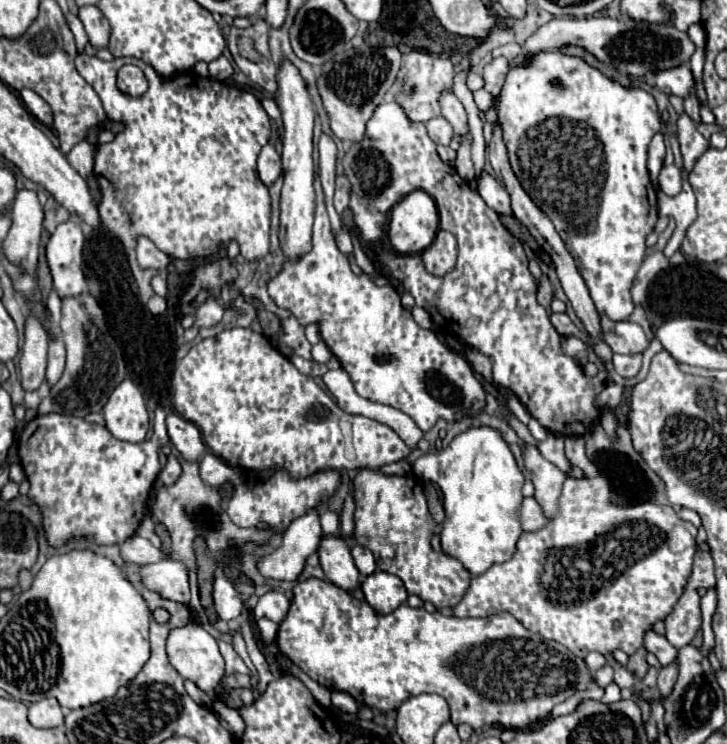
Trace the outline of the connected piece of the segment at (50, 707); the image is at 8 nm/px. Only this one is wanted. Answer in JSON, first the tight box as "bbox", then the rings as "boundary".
{"bbox":[29,699,63,727],"boundary":[[[41,699],[29,705],[29,723],[33,727],[61,727],[63,725],[63,711],[57,699]]]}

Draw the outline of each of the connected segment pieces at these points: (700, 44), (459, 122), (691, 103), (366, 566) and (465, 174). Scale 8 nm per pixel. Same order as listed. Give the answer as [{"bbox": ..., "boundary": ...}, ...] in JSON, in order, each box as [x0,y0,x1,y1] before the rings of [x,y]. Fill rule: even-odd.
[{"bbox":[687,25,705,49],"boundary":[[[701,25],[689,27],[687,33],[689,33],[689,37],[691,37],[691,41],[695,43],[697,49],[705,49],[705,29]]]},{"bbox":[439,91,469,133],"boundary":[[[445,91],[439,99],[439,105],[441,105],[441,115],[453,125],[455,133],[467,133],[469,131],[467,113],[465,113],[461,101],[455,97],[455,93]]]},{"bbox":[685,95,701,123],"boundary":[[[695,95],[687,97],[685,99],[685,113],[695,121],[695,123],[701,123],[701,117],[699,117],[699,101]]]},{"bbox":[351,545,377,581],"boundary":[[[355,545],[355,547],[351,549],[351,553],[353,553],[353,559],[355,559],[355,567],[359,569],[361,581],[377,569],[375,559],[373,559],[373,553],[371,553],[369,549],[365,549],[365,547],[361,547],[361,545]]]},{"bbox":[455,135,475,183],"boundary":[[[465,135],[465,139],[457,139],[459,141],[459,151],[457,151],[457,161],[455,161],[455,169],[457,173],[469,183],[475,179],[475,167],[471,161],[471,145],[473,145],[473,137]]]}]

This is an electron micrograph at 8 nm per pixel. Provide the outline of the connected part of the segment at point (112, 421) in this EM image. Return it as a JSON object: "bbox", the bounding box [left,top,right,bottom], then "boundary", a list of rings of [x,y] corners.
{"bbox":[103,379,149,443],"boundary":[[[125,379],[115,387],[107,405],[103,407],[103,417],[113,437],[129,443],[145,441],[149,429],[149,415],[143,395],[131,379]]]}

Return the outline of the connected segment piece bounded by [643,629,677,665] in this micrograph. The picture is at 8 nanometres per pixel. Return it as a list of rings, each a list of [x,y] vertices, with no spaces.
[[[655,629],[645,631],[643,647],[645,647],[649,653],[653,653],[653,655],[661,661],[661,665],[669,665],[669,663],[677,657],[677,649],[671,647],[671,643],[669,643],[663,635],[659,635]]]

